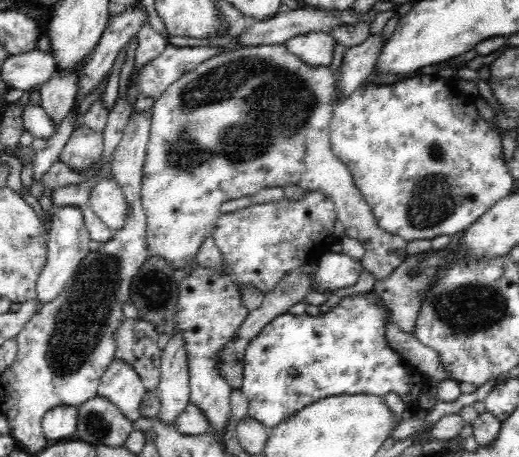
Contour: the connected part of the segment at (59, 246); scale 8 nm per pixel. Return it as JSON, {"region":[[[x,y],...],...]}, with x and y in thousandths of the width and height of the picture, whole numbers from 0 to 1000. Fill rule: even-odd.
{"region":[[[137,451],[106,453],[98,477],[100,492],[92,510],[94,532],[89,580],[75,597],[67,619],[69,650],[64,656],[71,656],[75,674],[114,646],[148,582],[173,554],[173,527],[177,525],[164,490],[160,490],[154,455]]]}

